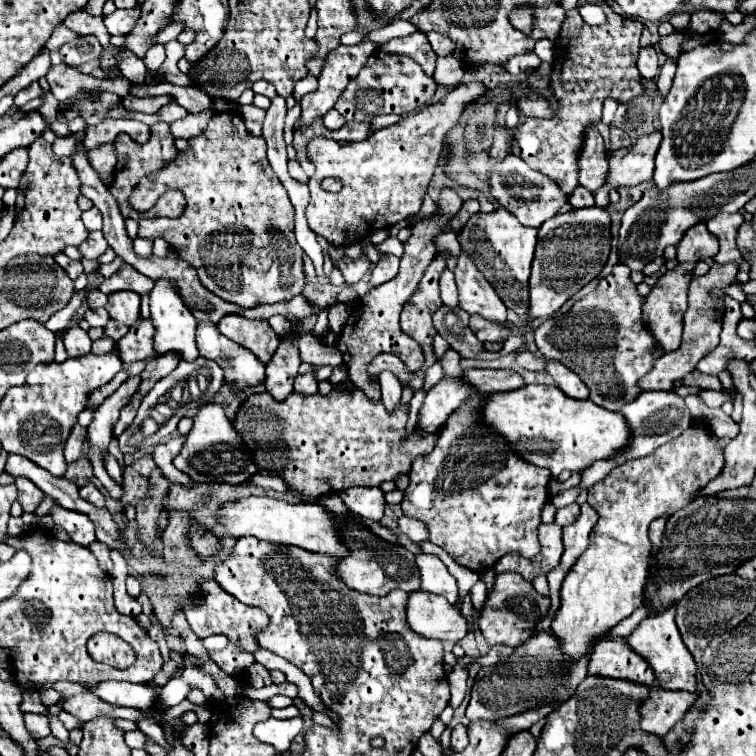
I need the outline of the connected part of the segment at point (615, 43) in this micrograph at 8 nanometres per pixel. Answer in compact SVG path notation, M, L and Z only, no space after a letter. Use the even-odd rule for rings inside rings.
M604 2L602 8L608 16L606 24L602 26L584 24L578 8L566 12L560 36L554 42L554 62L550 72L550 92L556 98L558 108L550 120L526 120L518 128L512 146L512 152L518 154L530 168L548 174L550 178L556 178L556 182L560 182L560 186L564 186L568 194L578 186L578 160L584 146L586 128L602 118L604 100L612 98L616 102L630 102L632 98L646 92L640 72L636 68L640 50L638 42L644 24L616 14Z

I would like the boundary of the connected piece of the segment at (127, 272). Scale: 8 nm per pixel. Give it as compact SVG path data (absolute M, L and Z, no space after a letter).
M124 264L118 272L114 272L110 278L106 278L100 284L100 290L104 294L112 294L112 292L120 292L120 290L132 290L136 294L150 294L154 286L154 280L140 274L136 268L132 268L130 264Z

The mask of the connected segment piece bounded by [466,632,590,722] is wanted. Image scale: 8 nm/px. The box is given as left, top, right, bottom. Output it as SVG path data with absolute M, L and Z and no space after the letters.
M552 632L538 634L530 642L518 646L514 654L506 660L480 668L472 686L472 698L466 708L466 718L470 722L494 722L528 710L536 710L544 704L562 704L576 692L578 684L586 678L588 660L590 654L584 654L576 662L570 660L560 650L560 640Z

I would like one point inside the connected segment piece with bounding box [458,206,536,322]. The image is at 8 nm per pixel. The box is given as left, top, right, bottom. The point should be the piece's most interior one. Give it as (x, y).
(502, 248)

